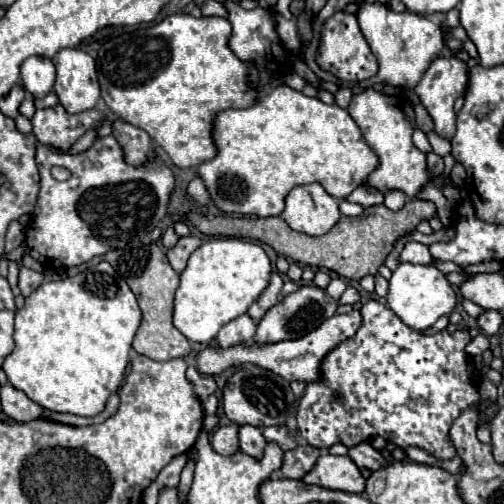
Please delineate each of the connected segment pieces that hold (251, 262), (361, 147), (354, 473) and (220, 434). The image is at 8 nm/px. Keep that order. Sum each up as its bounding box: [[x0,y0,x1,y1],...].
[[174,238,272,344],[198,84,380,216],[304,452,366,494],[212,424,238,456]]

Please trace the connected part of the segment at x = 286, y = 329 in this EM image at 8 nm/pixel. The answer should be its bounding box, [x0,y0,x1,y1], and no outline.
[252,284,338,344]

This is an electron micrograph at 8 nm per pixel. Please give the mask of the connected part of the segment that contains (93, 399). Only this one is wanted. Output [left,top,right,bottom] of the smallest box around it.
[4,262,140,416]

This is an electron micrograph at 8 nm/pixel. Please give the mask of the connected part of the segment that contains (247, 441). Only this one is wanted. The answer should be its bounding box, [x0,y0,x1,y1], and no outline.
[238,424,266,458]

